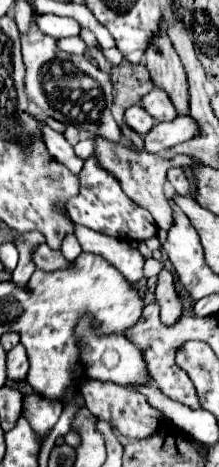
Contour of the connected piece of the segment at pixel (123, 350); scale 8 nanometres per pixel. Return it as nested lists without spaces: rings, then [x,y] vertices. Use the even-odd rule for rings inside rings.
[[[88,316],[80,320],[76,328],[76,336],[82,342],[80,352],[82,352],[82,364],[86,368],[86,374],[96,380],[108,380],[120,386],[134,386],[134,384],[152,384],[148,380],[148,374],[144,372],[144,360],[136,346],[126,340],[122,334],[108,334],[108,336],[96,336],[96,330],[92,328],[92,320]]]

